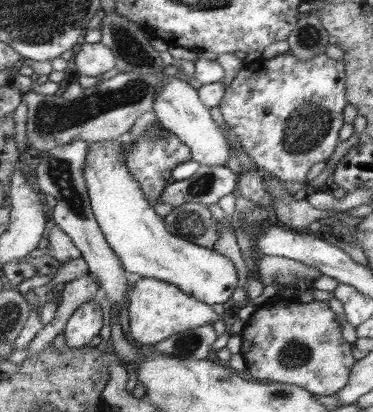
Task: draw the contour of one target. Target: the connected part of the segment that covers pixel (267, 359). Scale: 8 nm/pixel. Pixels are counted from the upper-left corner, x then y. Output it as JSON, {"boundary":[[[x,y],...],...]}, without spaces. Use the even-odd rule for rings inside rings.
{"boundary":[[[275,295],[267,302],[257,305],[239,336],[242,339],[239,353],[245,360],[246,373],[250,378],[263,383],[296,384],[314,395],[332,396],[346,387],[348,378],[351,378],[352,366],[357,361],[352,355],[352,346],[342,338],[342,328],[336,320],[336,314],[328,308],[327,301],[302,302],[296,296]]]}

